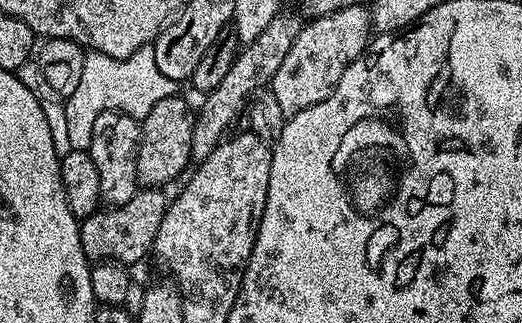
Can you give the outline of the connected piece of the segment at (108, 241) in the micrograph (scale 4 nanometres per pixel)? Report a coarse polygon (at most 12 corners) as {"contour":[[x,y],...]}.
{"contour":[[158,186],[80,224],[87,260],[151,255],[168,203]]}

